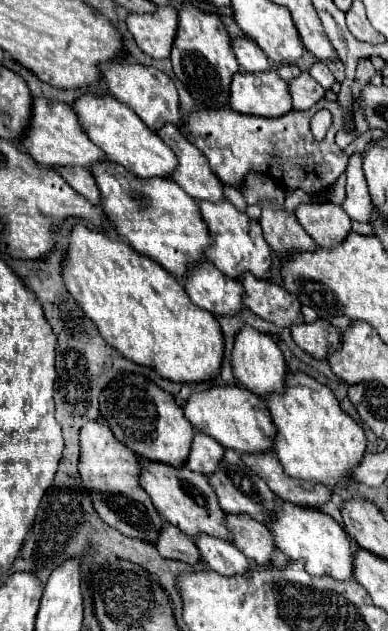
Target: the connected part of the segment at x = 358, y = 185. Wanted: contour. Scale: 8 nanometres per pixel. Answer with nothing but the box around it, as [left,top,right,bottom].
[343,154,371,222]

